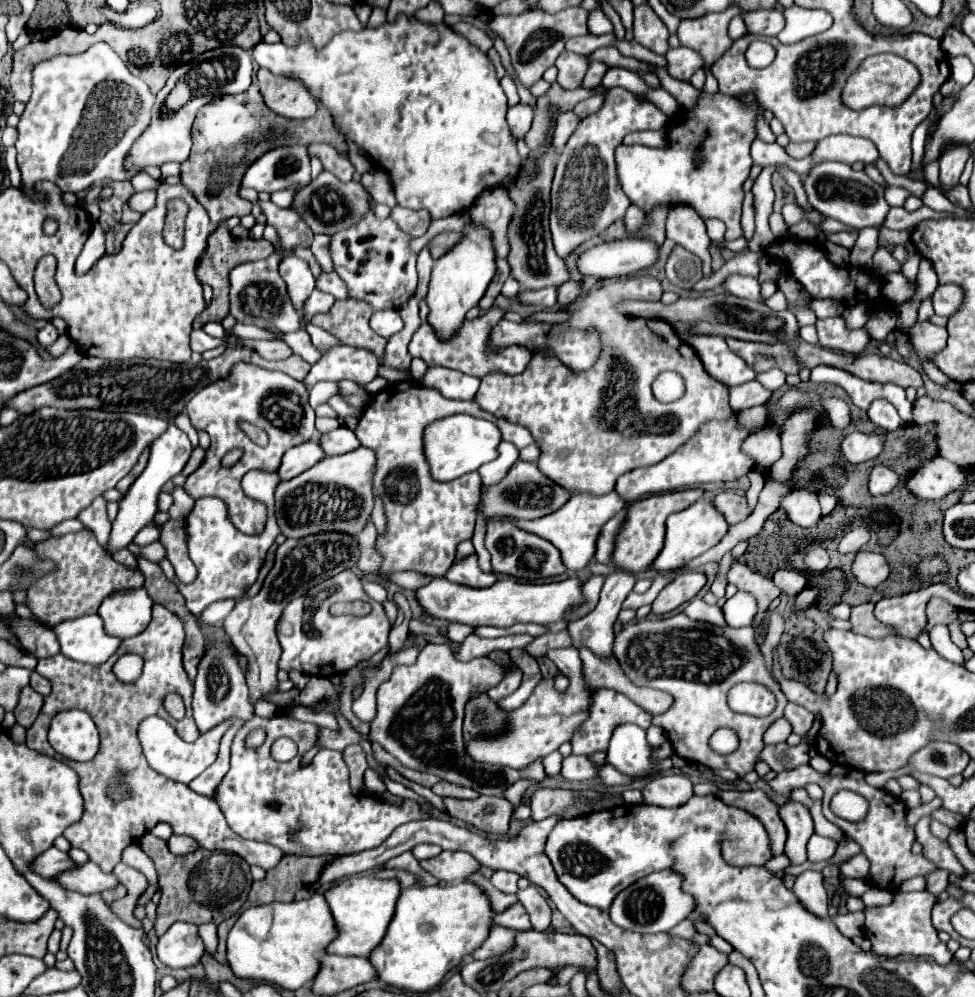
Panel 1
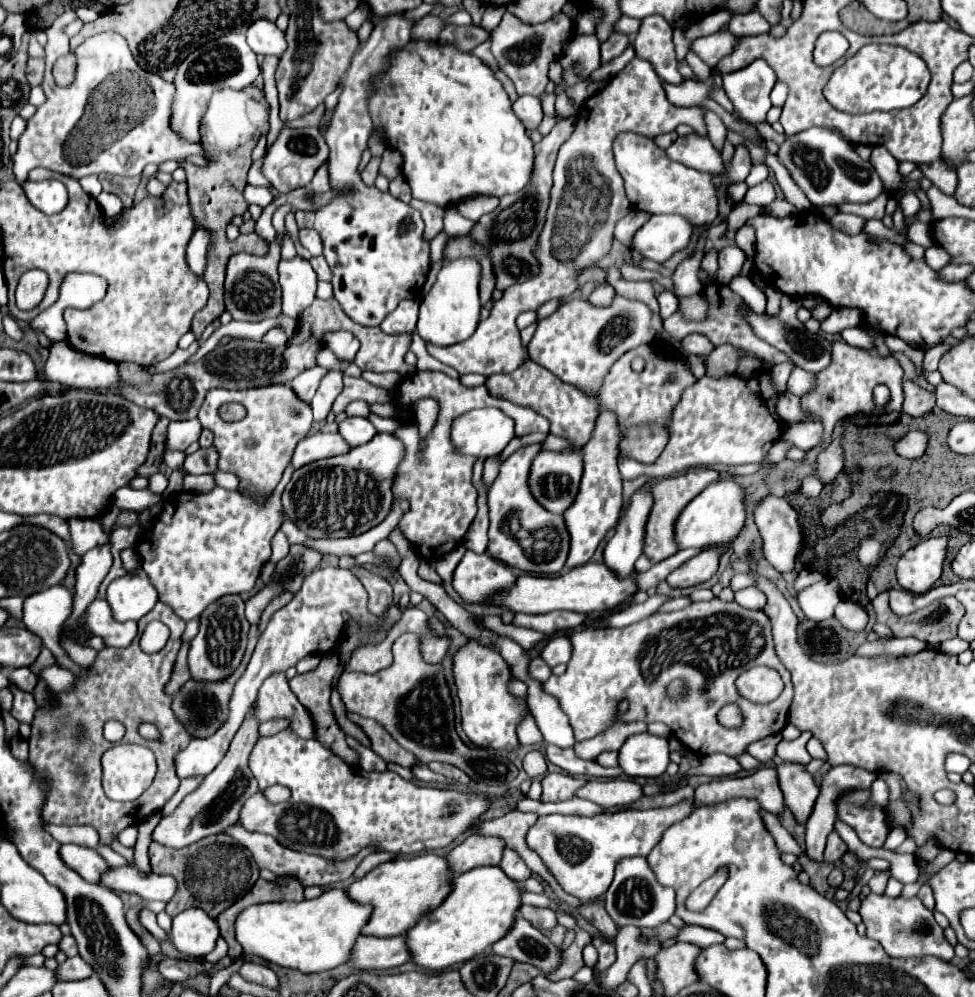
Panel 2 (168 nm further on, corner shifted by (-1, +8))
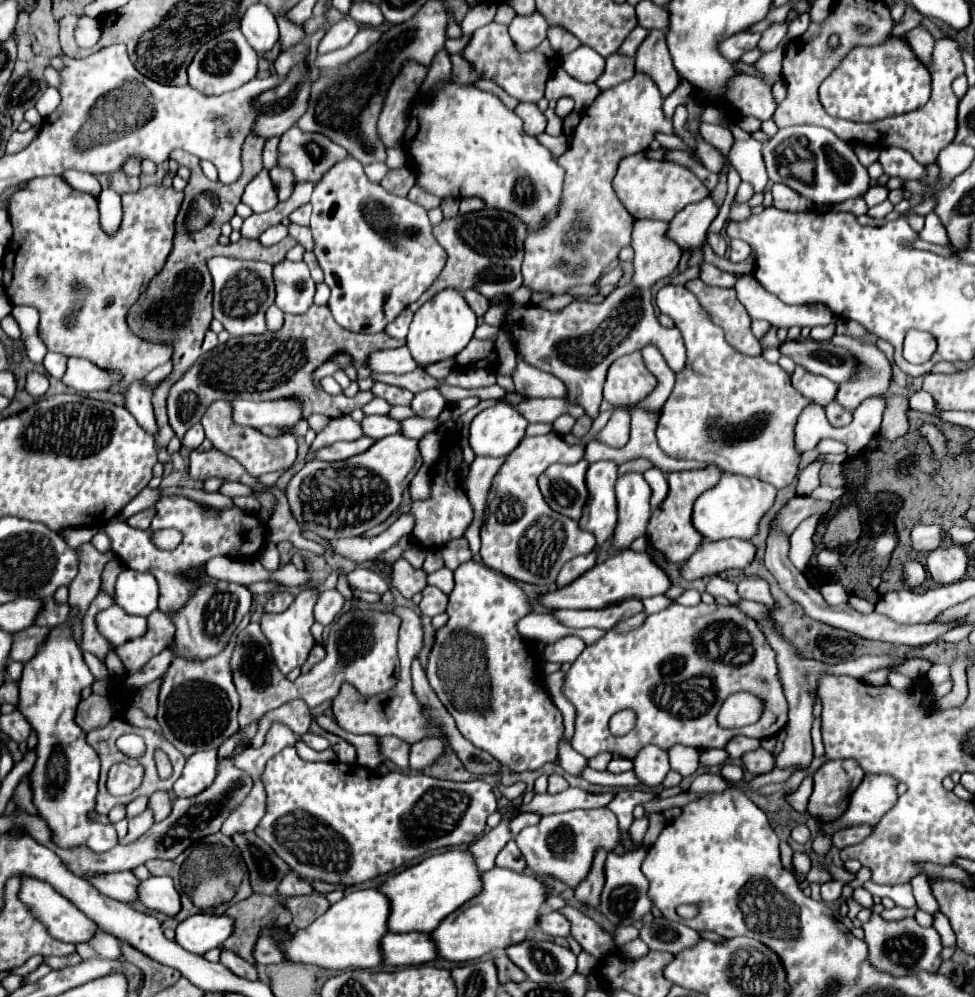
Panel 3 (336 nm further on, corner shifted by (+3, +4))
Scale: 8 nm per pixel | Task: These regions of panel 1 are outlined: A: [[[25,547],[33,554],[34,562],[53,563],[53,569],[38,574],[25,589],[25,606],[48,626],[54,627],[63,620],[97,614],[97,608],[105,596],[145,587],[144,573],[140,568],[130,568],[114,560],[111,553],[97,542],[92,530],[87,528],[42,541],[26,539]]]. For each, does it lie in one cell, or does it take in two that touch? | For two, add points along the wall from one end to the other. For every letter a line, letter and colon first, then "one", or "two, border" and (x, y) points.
A: one

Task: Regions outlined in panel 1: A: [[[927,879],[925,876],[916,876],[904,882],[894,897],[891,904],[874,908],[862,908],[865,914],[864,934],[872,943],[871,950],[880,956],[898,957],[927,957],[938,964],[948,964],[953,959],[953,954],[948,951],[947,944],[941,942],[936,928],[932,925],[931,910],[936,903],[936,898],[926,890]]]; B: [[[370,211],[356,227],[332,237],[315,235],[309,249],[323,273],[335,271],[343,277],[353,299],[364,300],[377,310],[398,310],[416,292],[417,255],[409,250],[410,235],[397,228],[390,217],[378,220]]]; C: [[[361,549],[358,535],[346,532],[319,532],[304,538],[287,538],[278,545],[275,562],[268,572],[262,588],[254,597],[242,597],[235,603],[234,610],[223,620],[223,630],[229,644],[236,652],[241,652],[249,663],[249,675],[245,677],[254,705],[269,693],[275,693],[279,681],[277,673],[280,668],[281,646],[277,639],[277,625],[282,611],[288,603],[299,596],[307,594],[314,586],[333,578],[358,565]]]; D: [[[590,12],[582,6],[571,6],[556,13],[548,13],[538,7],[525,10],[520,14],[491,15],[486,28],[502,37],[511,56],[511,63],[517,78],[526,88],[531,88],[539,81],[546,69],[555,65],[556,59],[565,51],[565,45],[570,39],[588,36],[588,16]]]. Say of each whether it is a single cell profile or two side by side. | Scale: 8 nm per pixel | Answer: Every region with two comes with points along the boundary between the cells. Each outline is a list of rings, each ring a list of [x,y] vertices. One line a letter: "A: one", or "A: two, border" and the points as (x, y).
A: two, border (925, 889), (911, 890), (897, 892)
B: two, border (331, 237), (329, 251), (335, 270)
C: one
D: one

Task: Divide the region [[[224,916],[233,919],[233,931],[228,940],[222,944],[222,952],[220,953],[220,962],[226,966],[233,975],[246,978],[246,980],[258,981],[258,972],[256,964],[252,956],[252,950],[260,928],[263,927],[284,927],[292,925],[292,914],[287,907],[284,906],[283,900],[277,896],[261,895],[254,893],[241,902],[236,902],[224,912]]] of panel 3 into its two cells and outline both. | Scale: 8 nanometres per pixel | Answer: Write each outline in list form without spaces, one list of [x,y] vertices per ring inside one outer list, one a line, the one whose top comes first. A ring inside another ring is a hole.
[[[259,893],[236,902],[224,912],[224,916],[233,919],[233,931],[222,944],[222,949],[251,963],[254,963],[252,950],[260,928],[292,925],[292,914],[281,898]]]
[[[222,950],[220,955],[219,963],[233,972],[233,975],[246,978],[246,980],[258,981],[258,972],[255,963],[247,962],[247,960],[240,958],[231,951]]]

